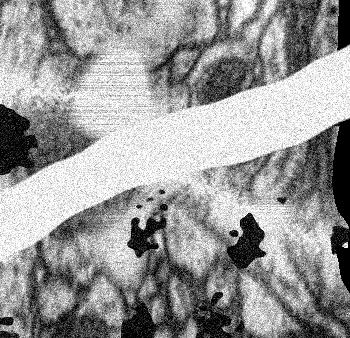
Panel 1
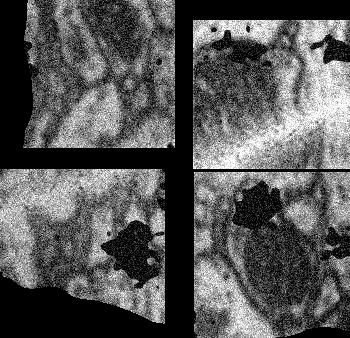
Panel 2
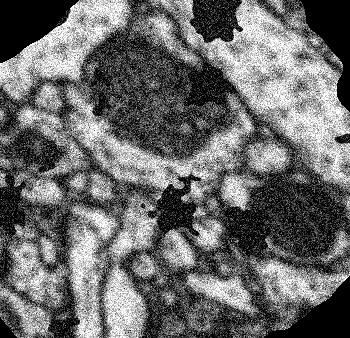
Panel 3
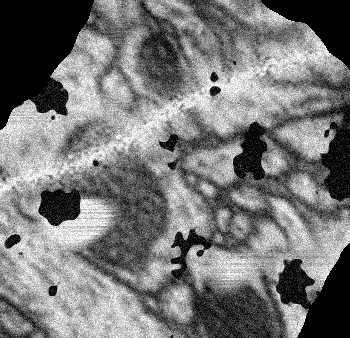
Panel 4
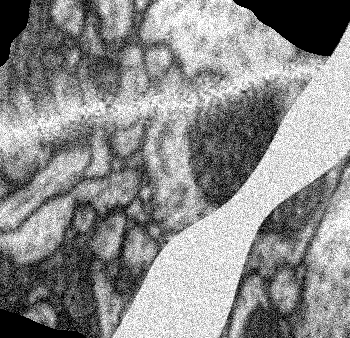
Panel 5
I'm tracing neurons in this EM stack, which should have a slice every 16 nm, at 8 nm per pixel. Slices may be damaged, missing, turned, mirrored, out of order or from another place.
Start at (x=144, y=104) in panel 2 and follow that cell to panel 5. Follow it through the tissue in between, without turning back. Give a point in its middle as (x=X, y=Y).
(x=125, y=142)

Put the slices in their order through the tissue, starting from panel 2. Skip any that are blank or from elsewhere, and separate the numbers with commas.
2, 4, 1, 3, 5

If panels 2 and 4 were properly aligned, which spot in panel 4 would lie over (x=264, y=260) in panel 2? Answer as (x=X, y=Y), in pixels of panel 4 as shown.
(x=237, y=302)

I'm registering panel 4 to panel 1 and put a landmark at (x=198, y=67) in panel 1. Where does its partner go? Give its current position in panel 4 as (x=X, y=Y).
(x=131, y=76)

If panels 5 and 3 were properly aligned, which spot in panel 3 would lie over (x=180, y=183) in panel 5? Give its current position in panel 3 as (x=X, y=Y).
(x=161, y=168)

